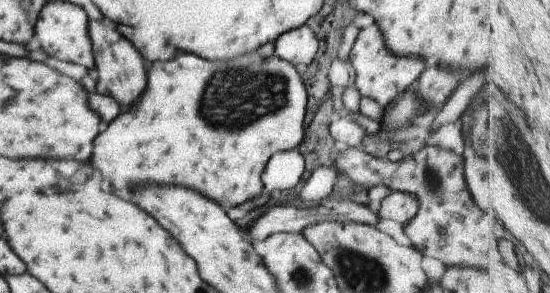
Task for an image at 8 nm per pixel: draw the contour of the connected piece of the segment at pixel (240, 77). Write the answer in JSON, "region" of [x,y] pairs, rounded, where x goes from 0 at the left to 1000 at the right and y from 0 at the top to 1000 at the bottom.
{"region":[[[464,174],[458,184],[451,181],[451,191],[425,198],[425,205],[415,205],[415,212],[375,212],[375,205],[367,205],[353,184],[327,184],[309,212],[280,212],[273,239],[276,246],[269,246],[269,300],[255,321],[255,334],[240,355],[236,375],[218,389],[207,416],[200,416],[200,430],[185,457],[175,464],[171,505],[167,505],[167,526],[164,526],[164,553],[167,553],[171,573],[178,573],[178,601],[185,608],[185,621],[196,628],[200,642],[207,628],[207,655],[218,676],[236,683],[240,655],[255,648],[262,635],[302,635],[302,628],[324,635],[327,628],[335,642],[349,642],[349,648],[371,662],[375,676],[382,676],[393,696],[415,696],[420,706],[436,703],[436,696],[444,696],[444,689],[476,662],[476,648],[480,648],[476,587],[480,587],[485,553],[495,539],[495,526],[502,526],[505,512],[527,512],[544,502],[553,471],[558,307],[549,280],[545,239],[535,218],[527,218],[527,212],[505,198],[505,191],[495,188],[487,198],[476,198]]]}

